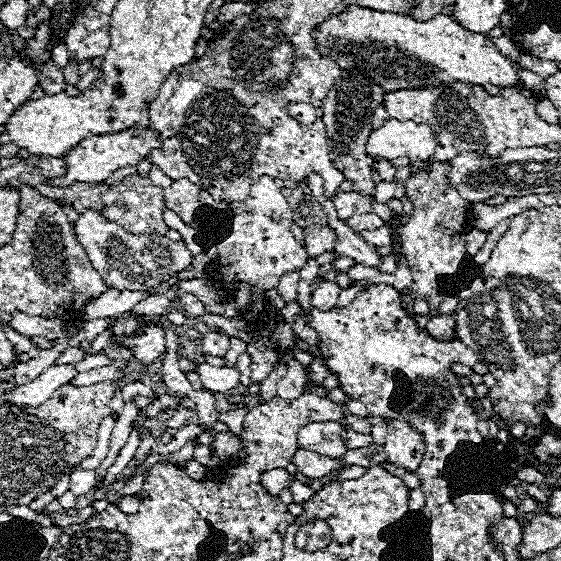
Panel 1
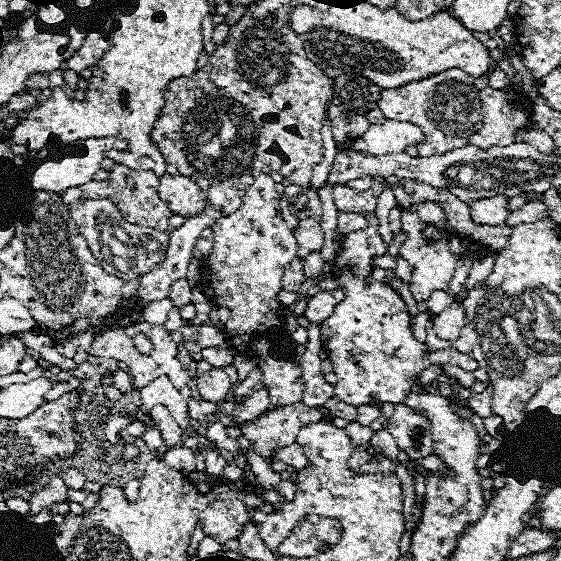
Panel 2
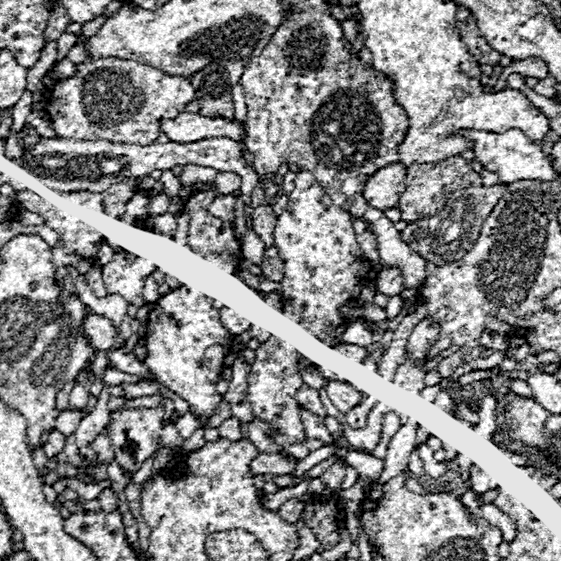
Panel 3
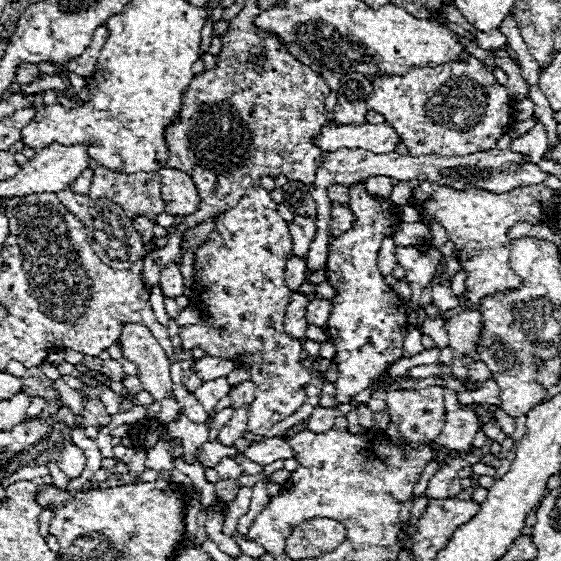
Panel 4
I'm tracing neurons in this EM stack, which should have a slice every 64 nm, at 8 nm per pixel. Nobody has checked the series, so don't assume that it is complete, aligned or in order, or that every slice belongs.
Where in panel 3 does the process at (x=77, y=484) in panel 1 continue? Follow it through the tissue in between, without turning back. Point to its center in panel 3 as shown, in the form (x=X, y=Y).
(x=481, y=480)

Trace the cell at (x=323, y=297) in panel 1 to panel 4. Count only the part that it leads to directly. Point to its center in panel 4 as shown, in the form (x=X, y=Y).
(x=317, y=312)

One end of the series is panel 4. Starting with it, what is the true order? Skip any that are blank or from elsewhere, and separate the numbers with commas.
4, 3, 2, 1

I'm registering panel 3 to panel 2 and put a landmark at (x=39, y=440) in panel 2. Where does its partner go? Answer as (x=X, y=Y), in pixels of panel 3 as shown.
(x=528, y=430)

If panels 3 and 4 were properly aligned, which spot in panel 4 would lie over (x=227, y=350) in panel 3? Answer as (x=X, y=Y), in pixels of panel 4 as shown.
(x=327, y=341)

